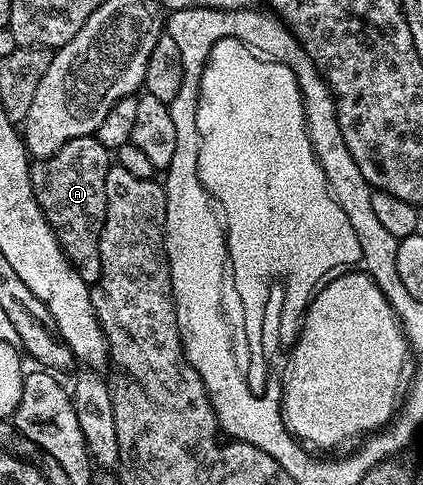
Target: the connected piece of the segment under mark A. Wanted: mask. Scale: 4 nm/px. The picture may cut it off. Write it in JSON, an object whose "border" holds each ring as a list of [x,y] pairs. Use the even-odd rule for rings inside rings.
{"border":[[[86,135],[69,141],[56,155],[36,162],[31,168],[31,184],[35,187],[37,201],[55,230],[63,252],[89,285],[98,284],[103,276],[99,242],[107,220],[105,181],[111,166],[112,152],[103,147],[95,135]]]}

